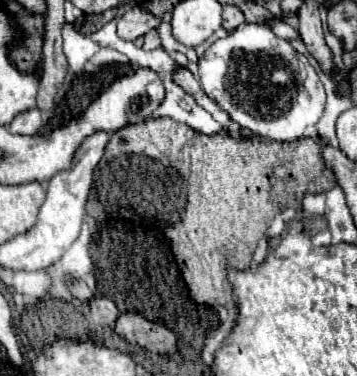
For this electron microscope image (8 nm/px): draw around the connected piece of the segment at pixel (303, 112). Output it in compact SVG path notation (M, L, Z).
M245 22L225 38L213 42L211 48L199 58L199 80L205 94L215 104L219 104L221 110L225 110L241 128L271 140L295 142L303 138L313 130L313 126L319 122L325 110L325 88L309 60L303 54L299 54L287 40L277 38L271 28L259 24Z

